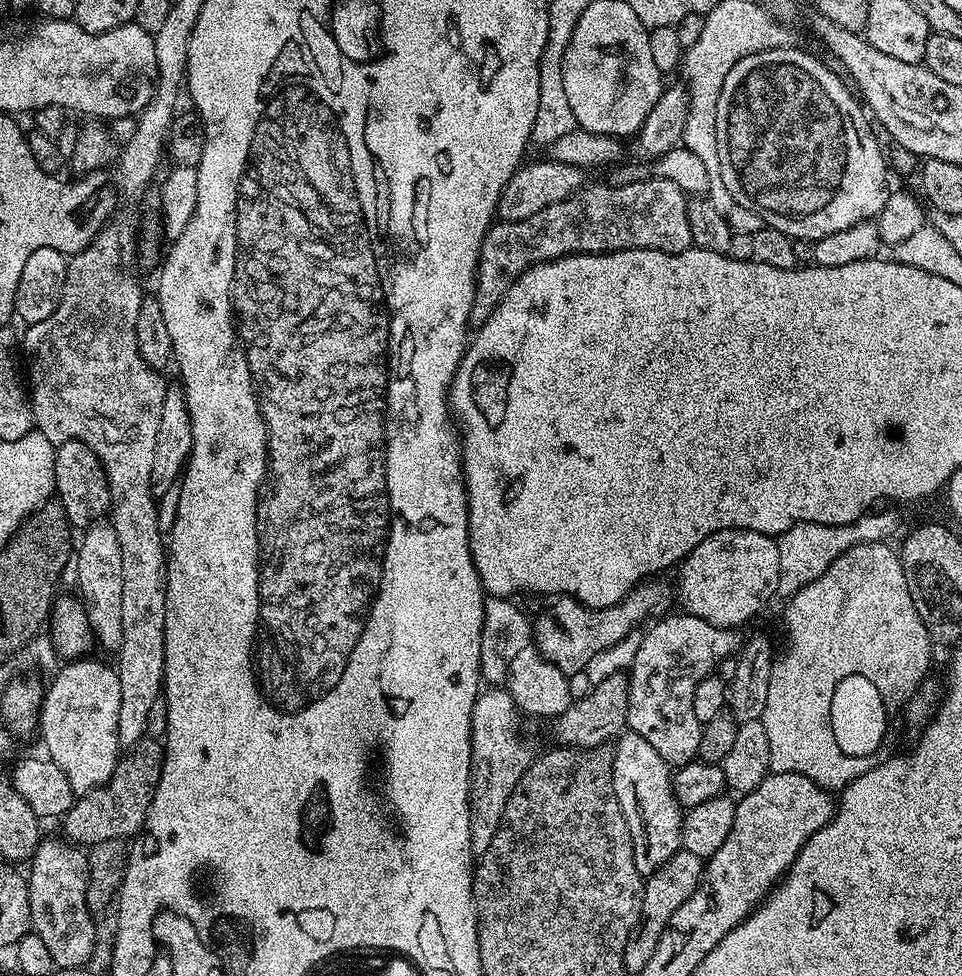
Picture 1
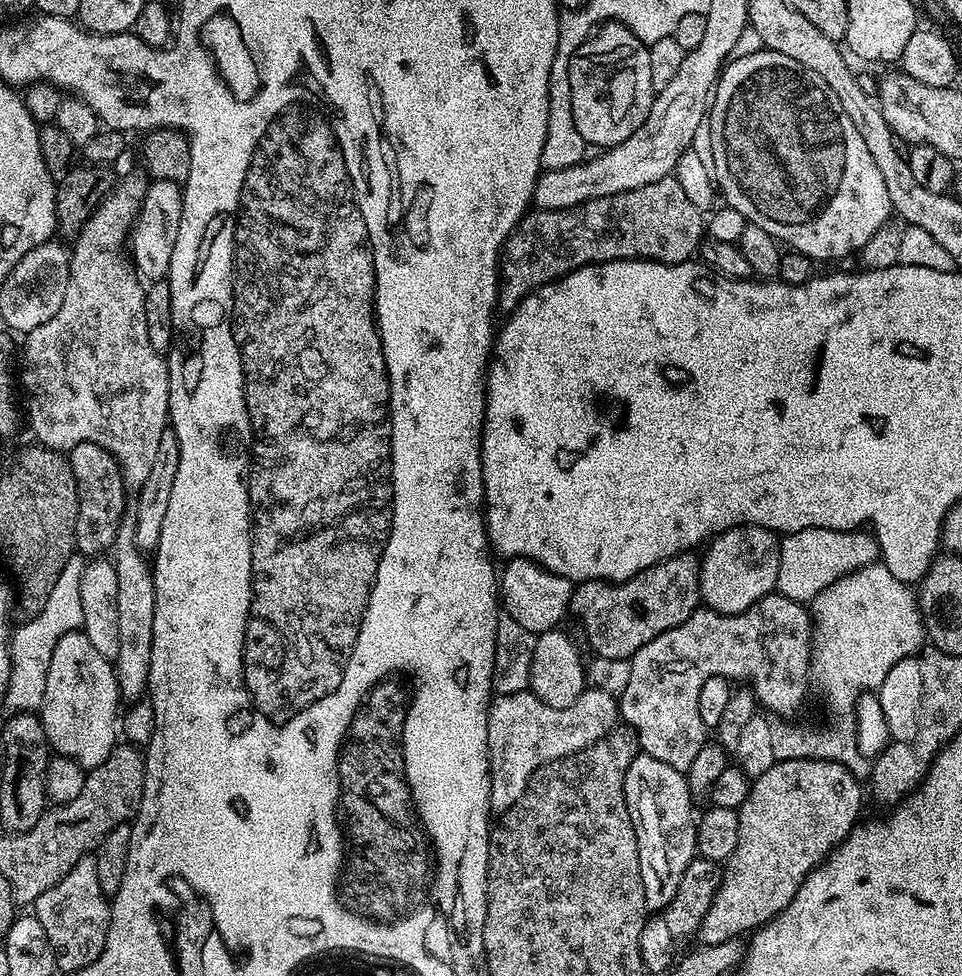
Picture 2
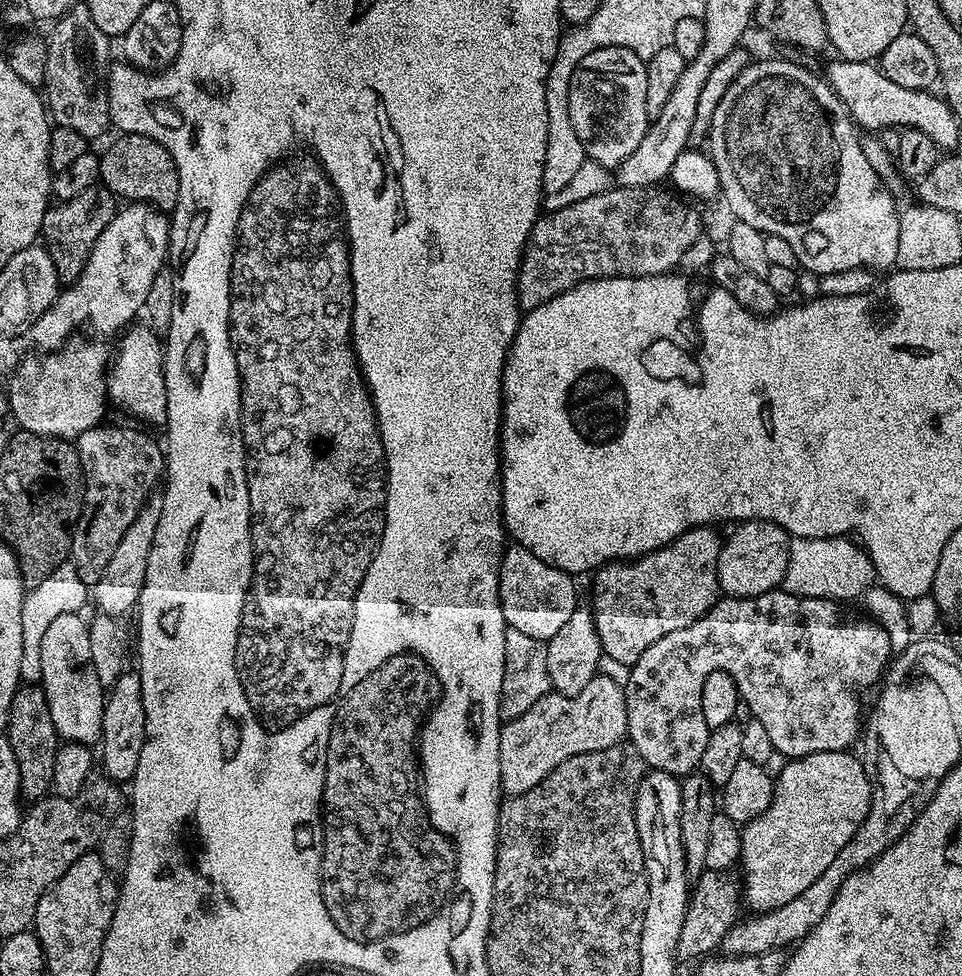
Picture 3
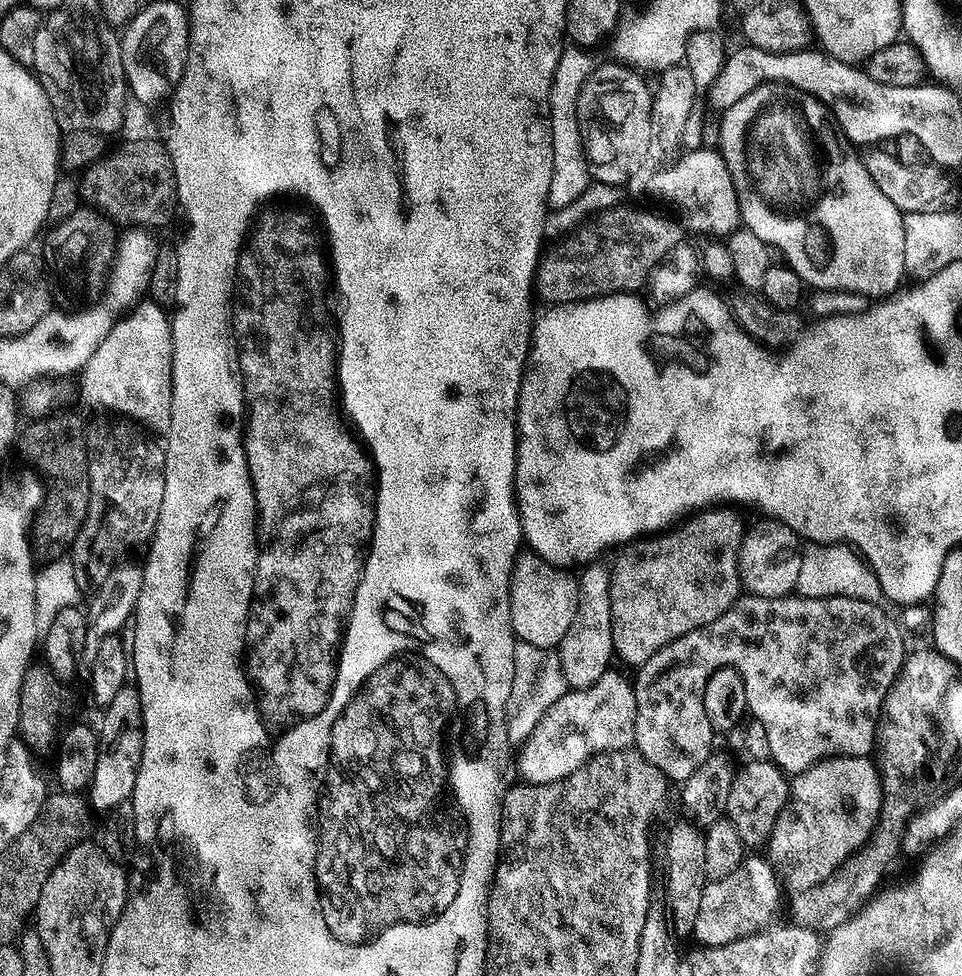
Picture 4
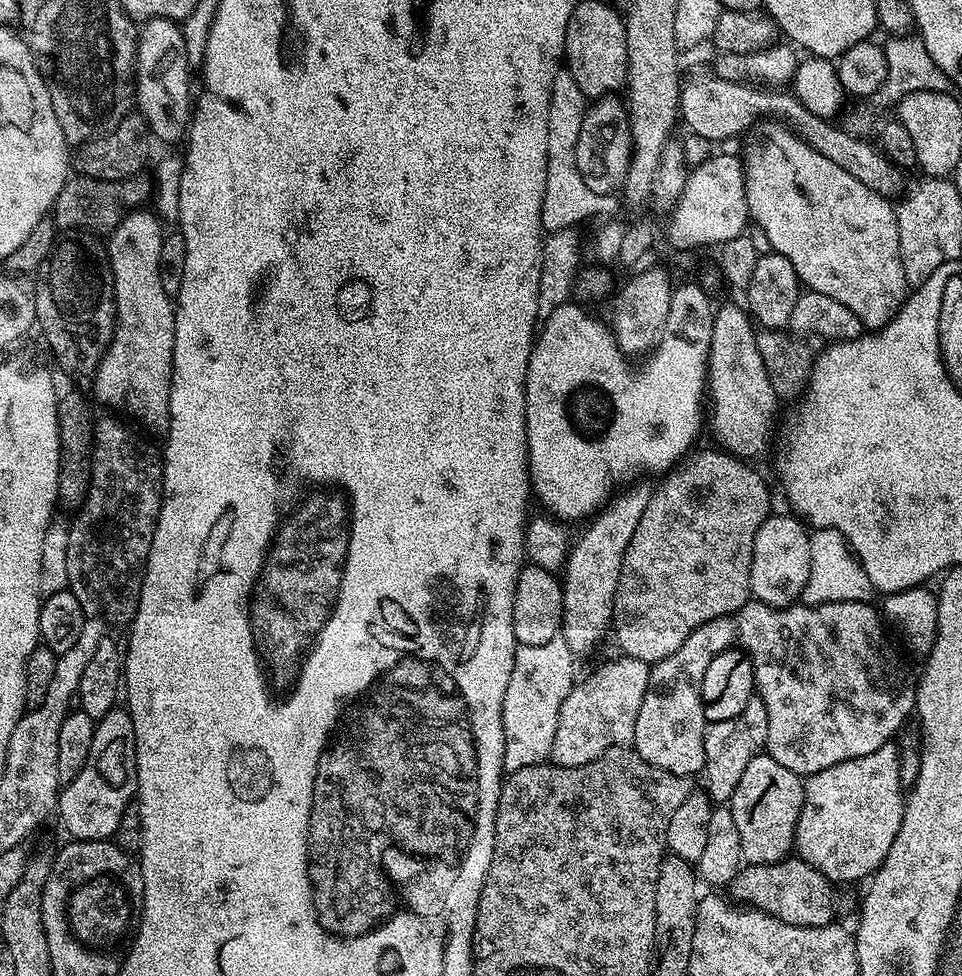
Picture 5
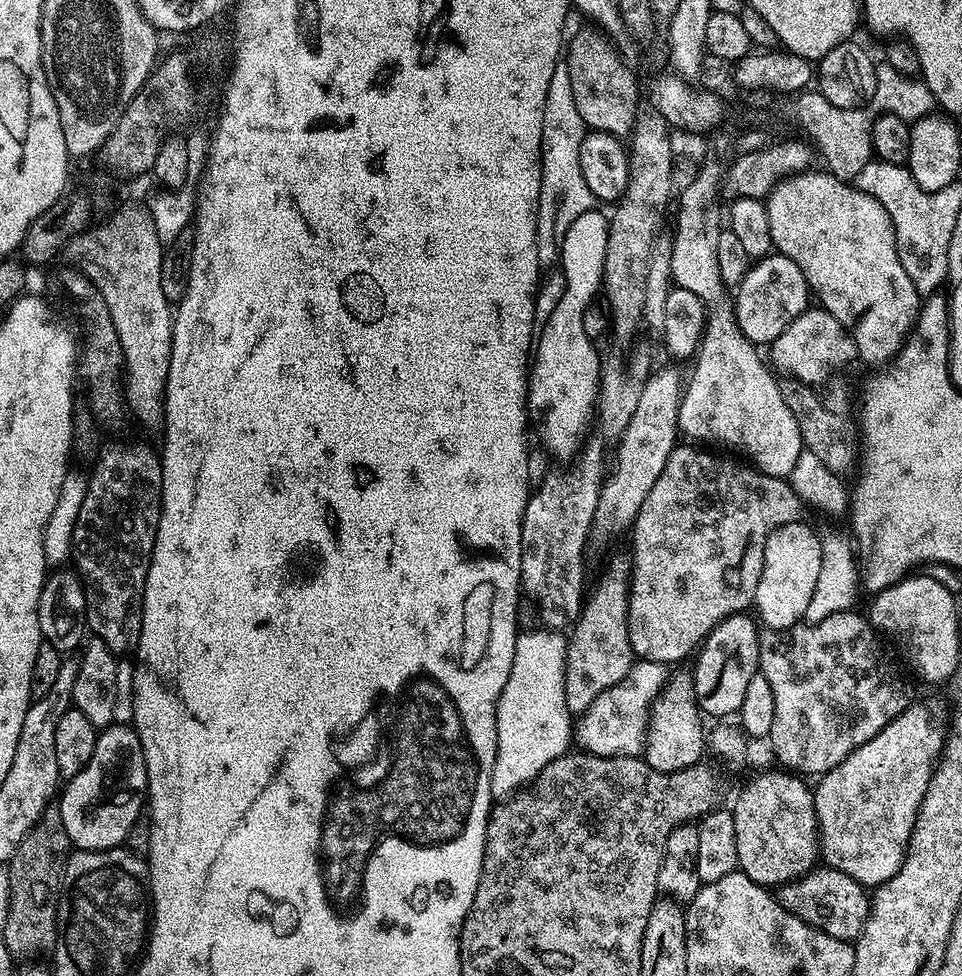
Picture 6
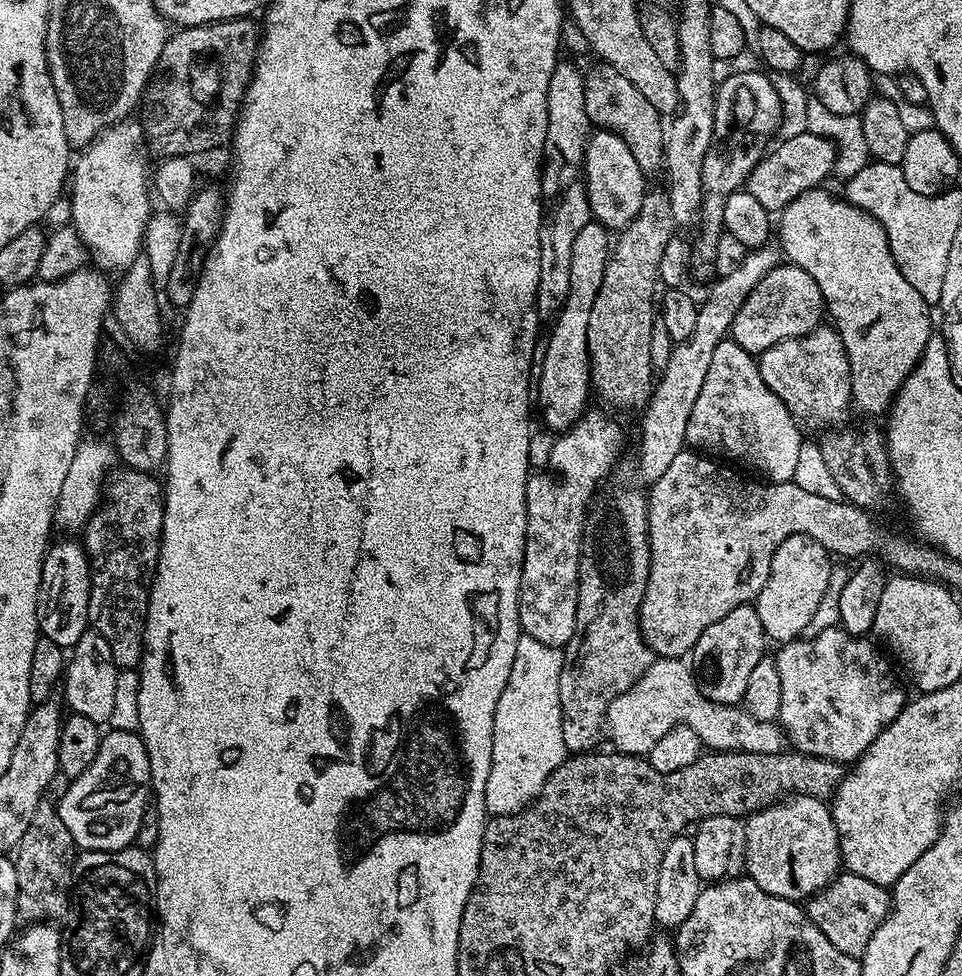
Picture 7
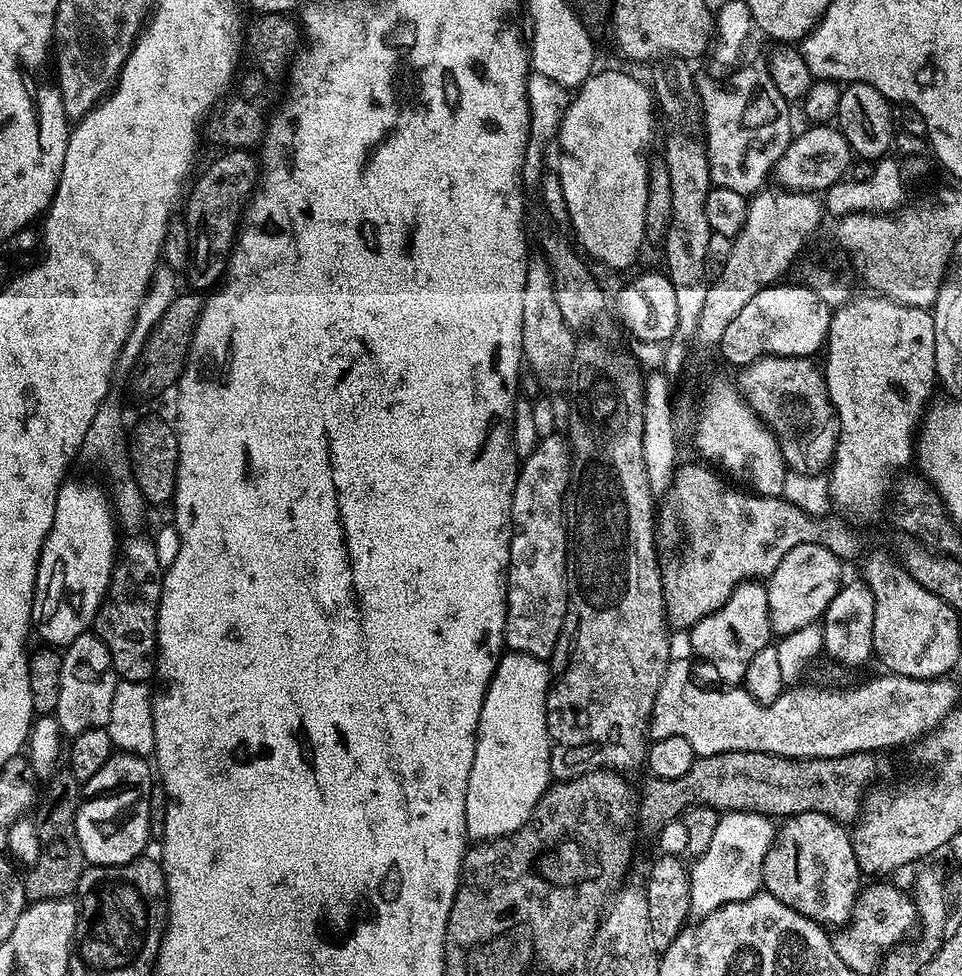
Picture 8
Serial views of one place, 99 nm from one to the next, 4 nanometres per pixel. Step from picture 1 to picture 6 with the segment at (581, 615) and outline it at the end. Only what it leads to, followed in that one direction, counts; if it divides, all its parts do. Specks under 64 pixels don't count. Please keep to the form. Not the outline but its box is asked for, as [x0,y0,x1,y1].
[628,446,802,666]

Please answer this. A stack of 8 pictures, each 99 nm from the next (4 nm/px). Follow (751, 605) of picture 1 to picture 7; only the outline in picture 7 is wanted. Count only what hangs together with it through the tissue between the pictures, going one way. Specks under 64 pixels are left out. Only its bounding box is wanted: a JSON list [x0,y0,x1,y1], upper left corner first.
[754,534,833,641]

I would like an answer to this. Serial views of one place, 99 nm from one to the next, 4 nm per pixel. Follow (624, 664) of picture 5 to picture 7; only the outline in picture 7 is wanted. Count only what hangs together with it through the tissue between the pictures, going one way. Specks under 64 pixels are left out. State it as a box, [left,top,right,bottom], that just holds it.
[606,658,786,757]

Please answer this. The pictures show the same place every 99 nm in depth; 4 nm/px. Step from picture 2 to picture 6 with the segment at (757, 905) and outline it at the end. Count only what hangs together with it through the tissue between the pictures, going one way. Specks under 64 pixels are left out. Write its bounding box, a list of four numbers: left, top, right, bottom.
[814,702,942,886]

